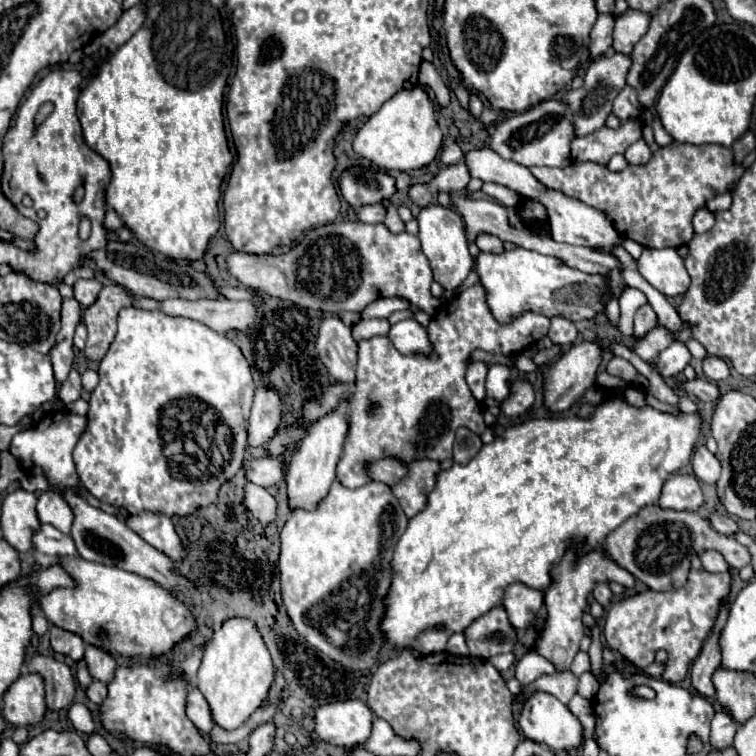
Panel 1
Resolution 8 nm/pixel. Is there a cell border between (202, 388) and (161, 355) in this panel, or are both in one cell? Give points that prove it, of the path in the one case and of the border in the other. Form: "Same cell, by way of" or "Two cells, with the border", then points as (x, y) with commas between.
Same cell, by way of (185, 371)

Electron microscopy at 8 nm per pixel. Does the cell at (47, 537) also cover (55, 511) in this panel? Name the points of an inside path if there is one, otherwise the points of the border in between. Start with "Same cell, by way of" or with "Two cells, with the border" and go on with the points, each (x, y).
Two cells, with the border (42, 524), (53, 525), (53, 527), (56, 527), (57, 529), (59, 529), (59, 531), (62, 531), (66, 534), (70, 534)

